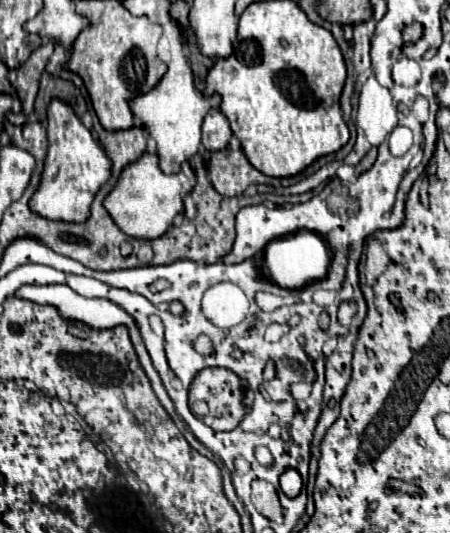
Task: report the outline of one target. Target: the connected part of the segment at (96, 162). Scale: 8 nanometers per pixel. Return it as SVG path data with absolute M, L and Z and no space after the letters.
M58 99L48 105L48 141L50 147L44 161L42 181L30 199L30 209L52 221L84 223L90 217L90 203L96 191L110 177L110 159L74 111Z

